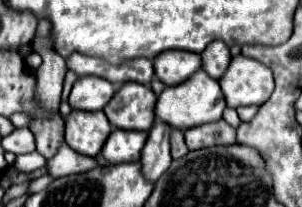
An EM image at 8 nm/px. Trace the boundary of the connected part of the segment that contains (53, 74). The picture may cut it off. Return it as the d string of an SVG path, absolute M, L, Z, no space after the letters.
M39 22L39 26L37 26L39 42L33 42L33 50L41 54L43 64L35 72L35 76L37 76L35 102L41 110L53 114L55 110L59 110L61 88L63 88L63 78L67 74L67 64L63 62L63 58L59 58L59 54L55 54L51 50L51 46L47 46L47 42L43 42L43 34L47 34L47 32L49 32L47 22Z

